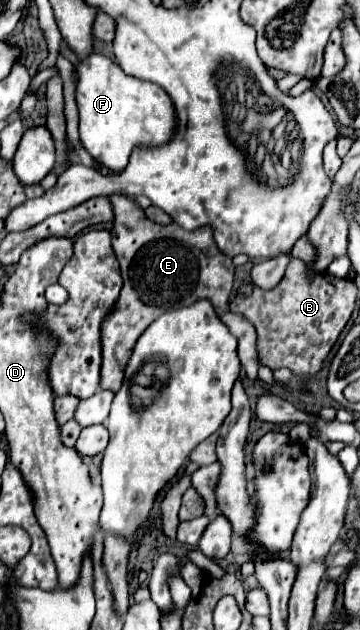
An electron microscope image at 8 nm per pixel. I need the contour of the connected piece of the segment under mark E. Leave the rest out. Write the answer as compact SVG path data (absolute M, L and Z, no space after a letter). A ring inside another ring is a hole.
M109 195L111 207L113 207L113 251L121 265L121 277L123 287L119 293L119 299L111 313L107 313L101 321L101 389L109 389L117 393L123 383L123 371L131 357L131 349L135 347L135 341L155 321L159 315L177 309L193 305L199 299L209 299L223 319L223 323L231 329L231 333L239 341L239 359L243 363L243 369L251 381L257 379L257 333L255 327L243 317L235 315L225 309L231 289L233 289L233 261L223 255L215 241L211 227L201 227L197 231L185 231L177 223L171 225L157 225L149 221L143 215L143 209L133 203L125 195ZM227 313L227 319L225 319Z

